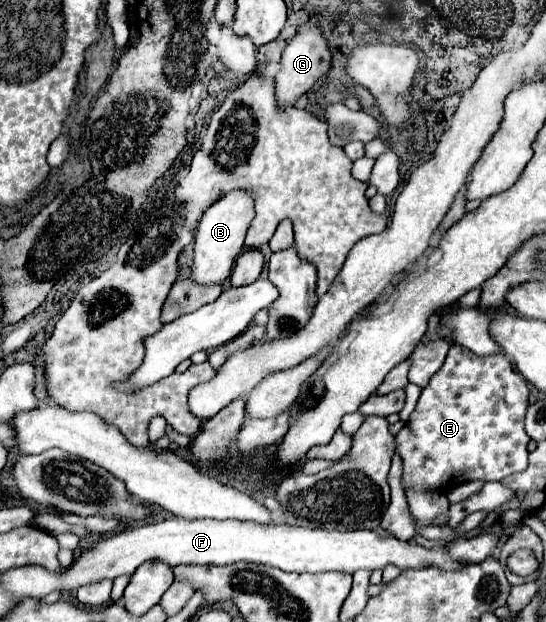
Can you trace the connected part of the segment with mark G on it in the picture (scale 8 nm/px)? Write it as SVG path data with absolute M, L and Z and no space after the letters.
M304 25L300 33L286 45L282 51L282 61L280 61L280 71L276 75L276 99L280 107L294 105L300 95L304 95L320 77L326 77L330 71L332 55L328 49L328 41L322 35L322 29L316 25Z

